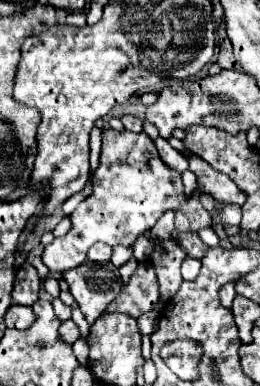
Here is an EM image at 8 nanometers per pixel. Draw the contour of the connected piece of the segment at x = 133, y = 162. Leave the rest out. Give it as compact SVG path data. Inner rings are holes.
M106 129L102 131L100 167L94 173L94 193L70 215L70 233L46 245L42 261L52 273L64 273L82 265L86 251L98 241L112 247L132 247L138 235L150 231L166 211L178 211L182 201L180 173L160 159L154 141L146 133Z

